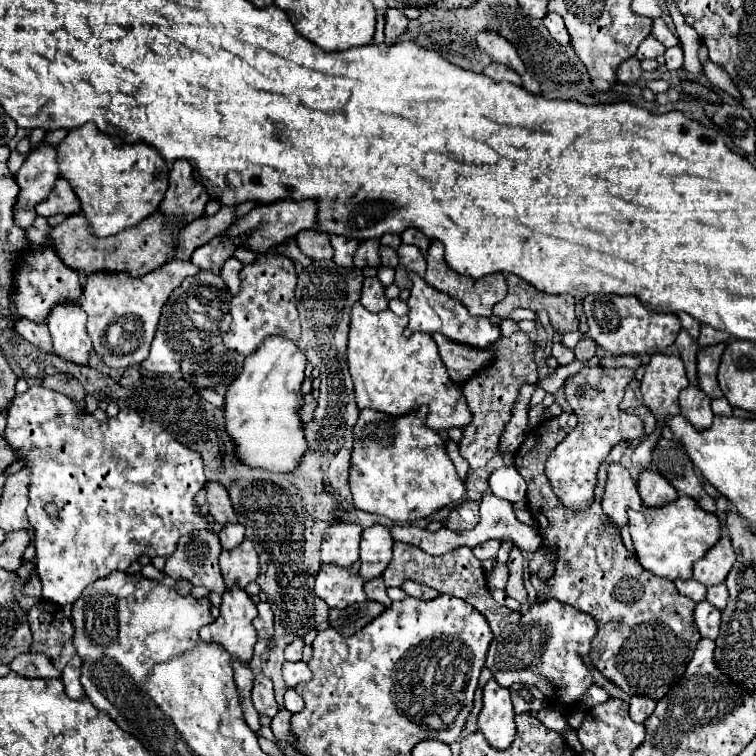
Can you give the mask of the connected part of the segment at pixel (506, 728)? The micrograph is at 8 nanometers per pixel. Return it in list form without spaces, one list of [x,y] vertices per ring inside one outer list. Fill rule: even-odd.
[[[494,678],[484,686],[484,704],[478,714],[478,730],[496,750],[508,748],[516,736],[510,692],[508,688],[498,686]]]

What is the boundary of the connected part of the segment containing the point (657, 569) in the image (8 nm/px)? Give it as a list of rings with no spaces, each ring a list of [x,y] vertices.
[[[680,496],[678,500],[660,508],[642,508],[640,512],[628,510],[632,544],[640,566],[658,578],[688,580],[692,578],[692,564],[702,558],[720,538],[720,520],[704,512],[692,498]]]

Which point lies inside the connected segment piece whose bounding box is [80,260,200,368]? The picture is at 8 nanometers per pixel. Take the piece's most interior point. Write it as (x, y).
(123, 312)

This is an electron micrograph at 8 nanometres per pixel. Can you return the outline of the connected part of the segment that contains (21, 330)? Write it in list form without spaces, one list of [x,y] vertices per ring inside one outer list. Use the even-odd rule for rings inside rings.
[[[20,318],[14,326],[14,330],[26,338],[36,350],[44,352],[44,354],[52,354],[52,336],[48,334],[48,326],[46,324],[36,324],[32,320]]]

